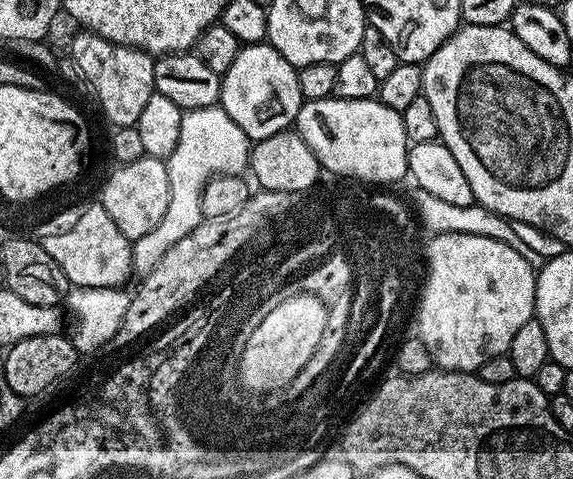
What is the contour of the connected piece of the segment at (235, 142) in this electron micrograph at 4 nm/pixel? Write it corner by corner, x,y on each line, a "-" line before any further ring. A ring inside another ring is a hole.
222,107
201,108
191,112
183,111
180,122
180,138
176,142
176,150
166,159
168,170
168,210
164,210
164,218
156,222
156,226
148,234
140,234
132,242
134,254
133,271
138,274
151,272
168,254
171,246
176,246
180,238
190,235
193,228
202,223
202,192
207,182
214,176
240,176
247,171
250,163
252,142
228,118

